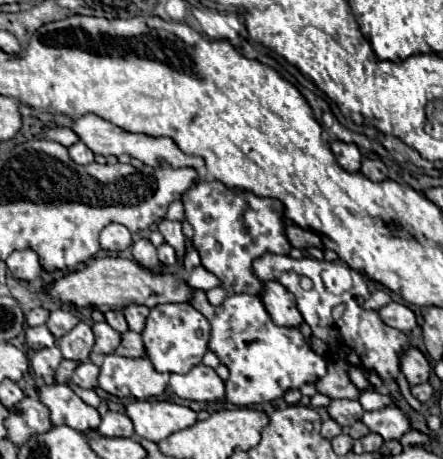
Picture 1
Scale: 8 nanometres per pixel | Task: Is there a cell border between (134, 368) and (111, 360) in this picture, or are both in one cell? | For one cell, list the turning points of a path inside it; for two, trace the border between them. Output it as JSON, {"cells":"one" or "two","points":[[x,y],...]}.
{"cells":"one","points":[[122,363]]}

